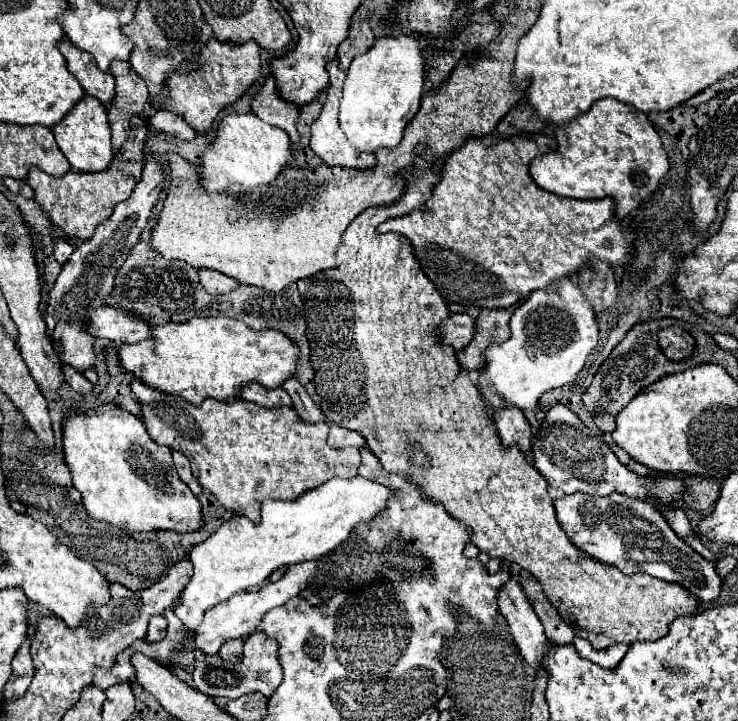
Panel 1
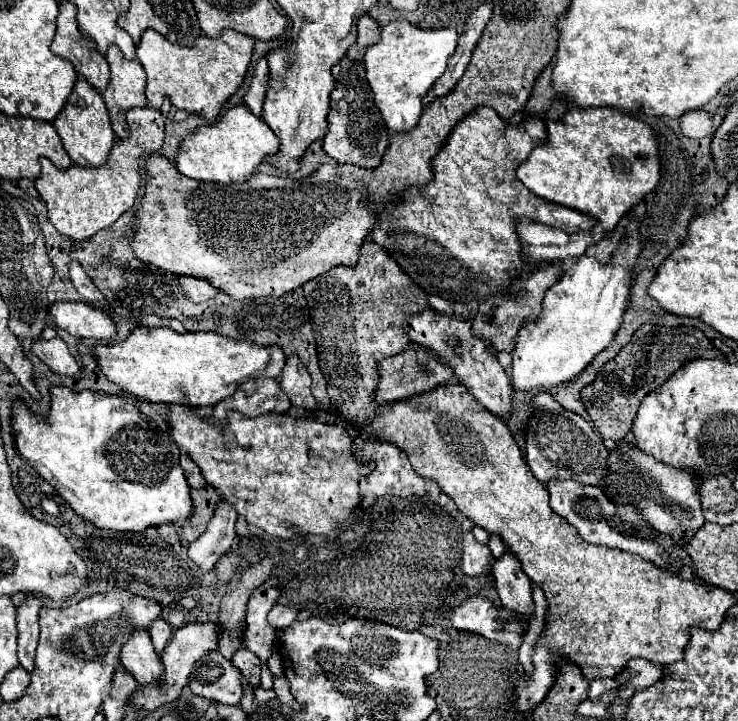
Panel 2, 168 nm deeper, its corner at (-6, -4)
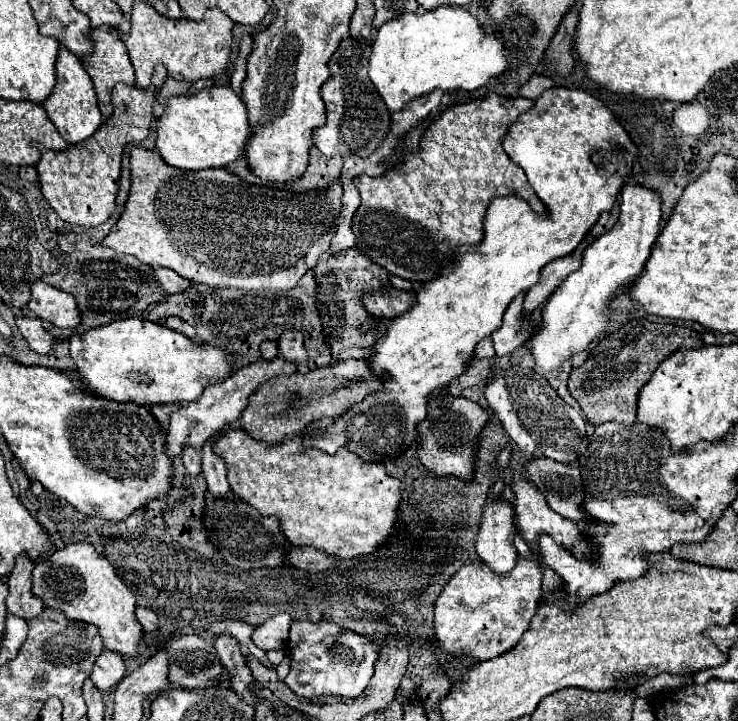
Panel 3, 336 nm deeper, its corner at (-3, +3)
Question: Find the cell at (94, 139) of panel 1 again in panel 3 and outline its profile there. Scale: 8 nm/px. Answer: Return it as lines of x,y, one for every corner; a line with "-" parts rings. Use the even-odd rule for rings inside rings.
65,47
59,49
55,67
57,67
57,85
53,87
51,95
45,99
43,107
49,115
49,119
53,121
53,125
57,127
59,135
69,145
79,145
79,143
87,141
103,123
101,111
97,107
97,95
95,95
93,83
91,83
87,71
83,69
81,61
71,51
65,51

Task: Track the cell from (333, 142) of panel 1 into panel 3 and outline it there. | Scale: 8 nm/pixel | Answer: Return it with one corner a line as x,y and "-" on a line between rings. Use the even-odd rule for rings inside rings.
347,37
341,41
339,49
329,61
331,77
321,87
321,95
327,107
327,123
313,131
313,143
325,157
351,153
357,157
369,157
377,151
379,143
383,143
389,133
389,111
367,75
369,55
371,43

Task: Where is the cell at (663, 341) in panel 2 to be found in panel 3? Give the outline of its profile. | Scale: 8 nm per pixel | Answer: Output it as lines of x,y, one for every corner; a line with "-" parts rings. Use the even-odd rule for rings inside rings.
647,319
629,321
621,329
609,333
589,355
589,359
571,371
569,393
581,405
583,415
591,425
617,421
631,425
637,413
639,389
651,379
661,361
679,349
701,349
703,339
697,331
679,325
649,323

